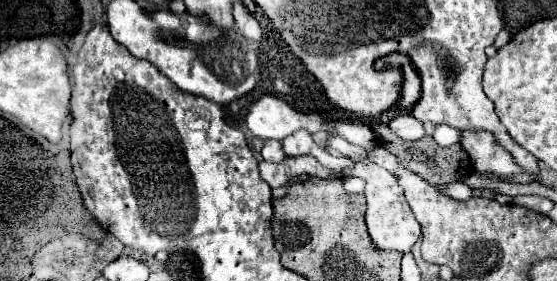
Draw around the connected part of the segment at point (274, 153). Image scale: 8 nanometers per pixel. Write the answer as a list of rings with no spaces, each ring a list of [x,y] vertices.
[[[265,140],[265,146],[261,148],[261,156],[267,162],[281,162],[285,158],[283,144],[279,140]]]

